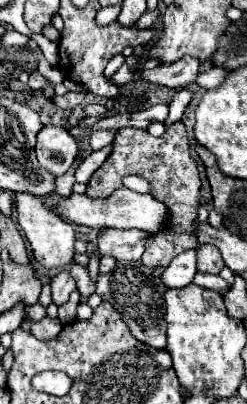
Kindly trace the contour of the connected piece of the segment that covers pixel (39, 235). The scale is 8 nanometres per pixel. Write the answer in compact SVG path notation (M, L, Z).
M30 193L16 195L16 209L18 209L18 223L20 223L26 239L30 241L34 259L40 265L52 269L52 267L66 267L74 261L76 235L74 235L74 227L68 221L64 221L60 215L56 215L52 209L48 209L40 197L30 195Z

